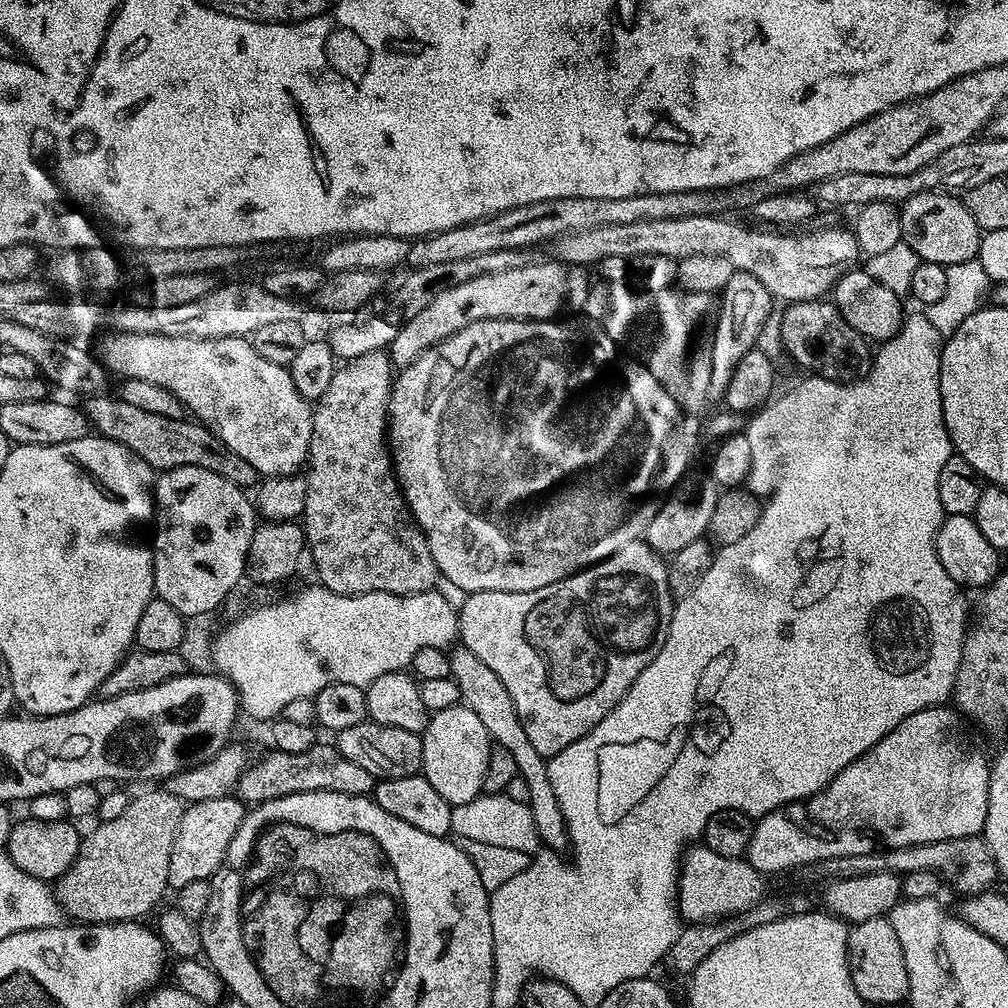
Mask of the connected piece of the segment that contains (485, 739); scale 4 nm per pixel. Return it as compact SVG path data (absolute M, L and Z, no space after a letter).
M456 704L450 710L431 713L428 728L422 734L424 741L424 767L422 775L428 779L430 786L446 798L446 802L453 806L468 803L476 796L481 795L488 769L488 759L494 747L491 738L486 734L486 726L474 715L474 710L465 708L463 704Z

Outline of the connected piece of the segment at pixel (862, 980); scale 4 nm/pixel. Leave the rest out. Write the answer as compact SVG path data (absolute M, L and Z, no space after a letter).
M887 916L870 918L855 925L848 933L848 965L854 990L858 990L861 1001L868 1004L901 1004L908 999L908 975L906 958L902 958L902 942L894 934Z

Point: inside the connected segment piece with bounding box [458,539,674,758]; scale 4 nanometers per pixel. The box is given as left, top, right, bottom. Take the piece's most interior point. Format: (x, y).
(567, 653)

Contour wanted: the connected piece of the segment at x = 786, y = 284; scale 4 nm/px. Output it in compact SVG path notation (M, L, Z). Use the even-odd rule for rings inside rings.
M691 216L690 218L666 218L665 220L654 220L644 222L629 222L623 226L598 226L590 230L582 230L581 232L569 232L567 236L560 237L559 240L551 241L550 248L552 248L551 255L555 259L560 260L563 264L579 264L581 266L599 265L602 258L622 258L629 262L636 259L637 256L665 256L677 262L690 258L691 256L701 256L702 254L714 254L729 260L735 266L737 272L745 272L752 274L754 278L758 278L758 282L762 282L762 286L766 286L766 290L770 290L770 294L777 301L784 300L783 302L795 302L797 300L818 300L827 297L832 289L836 286L836 279L842 274L851 272L853 268L857 267L858 261L861 259L862 253L859 244L856 241L855 234L847 227L844 228L820 228L817 232L804 232L808 230L800 230L795 234L789 234L784 230L765 230L763 227L755 226L756 228L747 228L744 224L735 224L734 221L728 220L732 218L725 218L724 216Z

